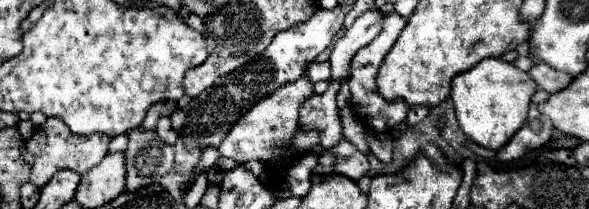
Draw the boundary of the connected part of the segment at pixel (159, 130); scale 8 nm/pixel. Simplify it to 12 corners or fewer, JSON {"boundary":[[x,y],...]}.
{"boundary":[[160,118],[156,132],[166,144],[176,142],[176,132],[170,126],[170,118]]}

